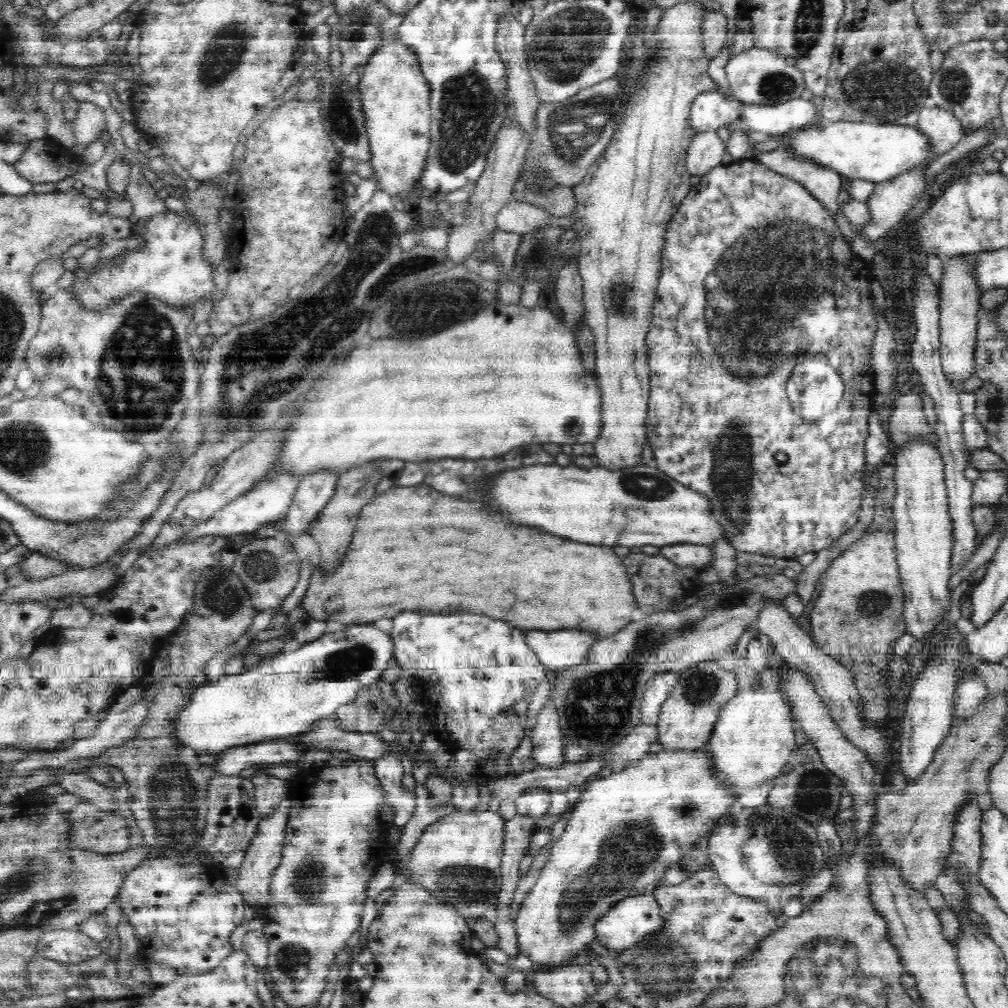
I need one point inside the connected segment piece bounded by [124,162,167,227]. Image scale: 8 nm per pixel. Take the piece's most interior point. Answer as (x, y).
(145, 201)

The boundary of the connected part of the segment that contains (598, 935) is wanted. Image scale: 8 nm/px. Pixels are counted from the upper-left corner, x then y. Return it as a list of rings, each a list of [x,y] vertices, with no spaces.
[[[649,892],[641,895],[628,895],[619,899],[594,923],[595,938],[610,950],[626,950],[641,939],[653,935],[661,929],[662,918],[656,899]]]

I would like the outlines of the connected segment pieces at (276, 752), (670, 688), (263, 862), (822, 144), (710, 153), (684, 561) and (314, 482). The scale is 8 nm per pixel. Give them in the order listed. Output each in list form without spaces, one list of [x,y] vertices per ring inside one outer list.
[[[287,738],[248,743],[217,753],[213,768],[217,774],[238,775],[244,768],[252,766],[260,768],[268,763],[288,763],[288,765],[299,766],[300,754],[304,754],[304,751],[298,750]]]
[[[679,671],[658,673],[651,678],[645,688],[642,704],[640,704],[640,722],[658,722],[660,708],[674,691],[679,678]]]
[[[283,799],[268,815],[260,819],[256,835],[249,843],[248,850],[246,850],[239,868],[239,874],[236,881],[233,882],[238,892],[242,894],[244,902],[250,905],[256,916],[260,916],[260,906],[264,906],[265,901],[269,898],[269,875],[281,861],[284,834],[286,834],[286,825],[291,808],[291,799]]]
[[[840,121],[828,126],[810,125],[794,132],[788,140],[797,158],[812,158],[813,164],[832,169],[849,179],[871,180],[875,183],[890,180],[908,169],[917,167],[929,158],[930,145],[913,126],[860,121]]]
[[[714,130],[697,134],[687,151],[687,169],[692,175],[706,174],[721,164],[727,146]]]
[[[682,543],[660,547],[659,555],[677,566],[699,570],[708,567],[715,560],[713,547],[700,543]]]
[[[332,468],[312,471],[300,479],[296,494],[286,516],[279,523],[285,536],[306,533],[312,521],[316,520],[323,506],[335,493],[339,474]]]

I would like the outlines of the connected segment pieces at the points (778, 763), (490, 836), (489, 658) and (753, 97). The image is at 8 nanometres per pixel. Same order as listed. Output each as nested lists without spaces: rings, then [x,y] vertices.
[[[748,688],[740,690],[720,709],[707,746],[714,752],[714,770],[724,783],[730,783],[738,796],[754,789],[765,780],[782,774],[784,764],[794,753],[794,720],[790,718],[791,706],[776,688]]]
[[[452,811],[450,816],[425,827],[416,846],[413,846],[408,858],[404,860],[404,876],[416,880],[416,885],[423,886],[438,901],[452,905],[463,917],[491,921],[502,884],[500,865],[505,822],[498,811]]]
[[[405,611],[396,615],[392,622],[396,664],[402,668],[401,676],[411,678],[420,693],[425,716],[434,725],[434,735],[444,744],[454,742],[454,748],[460,746],[460,750],[469,750],[480,758],[490,758],[494,754],[511,757],[527,732],[522,732],[521,716],[508,714],[512,712],[508,708],[527,699],[546,678],[545,666],[528,646],[526,631],[503,619],[467,611],[456,614]]]
[[[756,47],[729,58],[726,75],[732,94],[745,105],[782,105],[790,100],[801,98],[806,88],[804,75],[796,68],[793,59]]]

